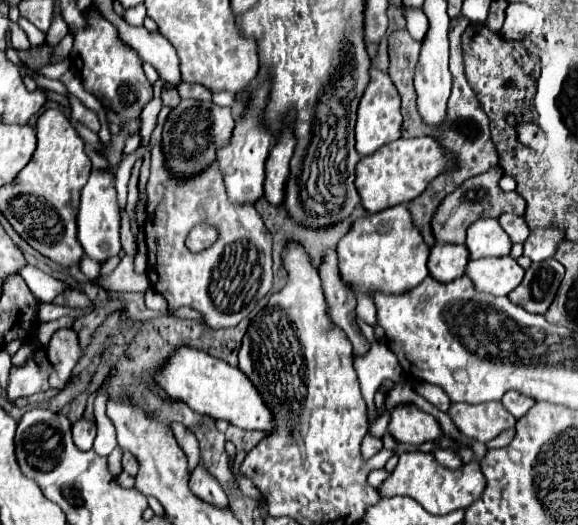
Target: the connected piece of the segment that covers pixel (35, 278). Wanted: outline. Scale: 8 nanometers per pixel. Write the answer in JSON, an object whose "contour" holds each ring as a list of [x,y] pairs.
{"contour":[[[23,266],[19,270],[21,278],[27,282],[29,290],[33,290],[33,294],[37,296],[37,300],[43,300],[43,302],[53,302],[55,296],[59,296],[67,286],[55,278],[51,278],[49,274],[41,272],[39,268],[35,266]]]}

